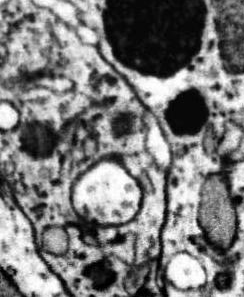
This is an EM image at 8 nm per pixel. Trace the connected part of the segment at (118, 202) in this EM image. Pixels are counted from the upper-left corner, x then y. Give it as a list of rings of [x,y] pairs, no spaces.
[[[102,159],[100,163],[92,165],[86,173],[78,177],[72,187],[72,205],[74,211],[92,225],[108,227],[108,225],[124,225],[132,221],[140,209],[142,189],[138,181],[124,169],[118,159]]]

